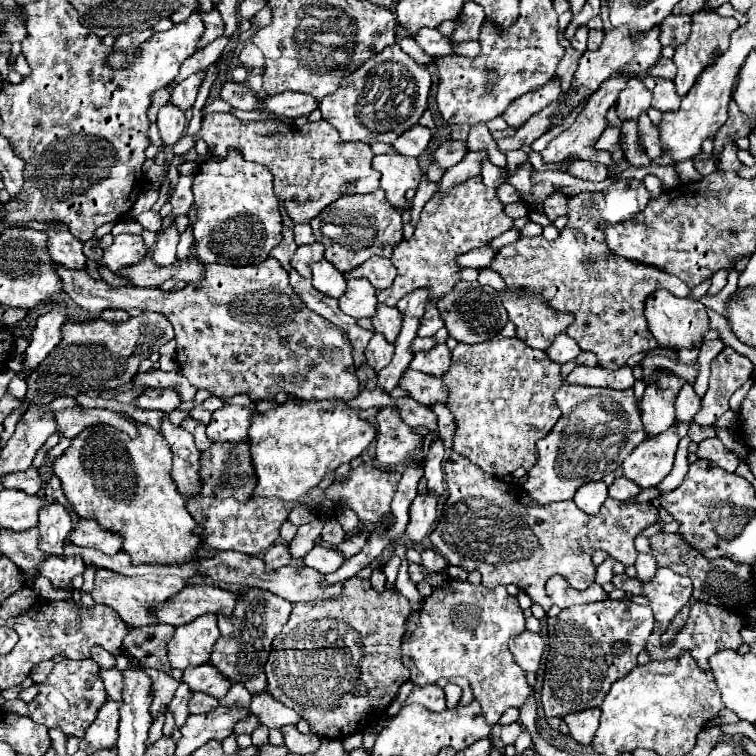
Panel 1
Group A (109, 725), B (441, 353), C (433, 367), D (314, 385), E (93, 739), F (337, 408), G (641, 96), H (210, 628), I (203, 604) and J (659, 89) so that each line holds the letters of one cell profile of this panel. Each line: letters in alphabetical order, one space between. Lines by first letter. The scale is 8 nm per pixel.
A E
B C
D
F
G
H
I
J

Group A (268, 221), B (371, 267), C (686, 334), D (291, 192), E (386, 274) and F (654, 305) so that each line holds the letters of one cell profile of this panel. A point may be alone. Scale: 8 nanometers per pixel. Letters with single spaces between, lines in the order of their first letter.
A
B E
C F
D

